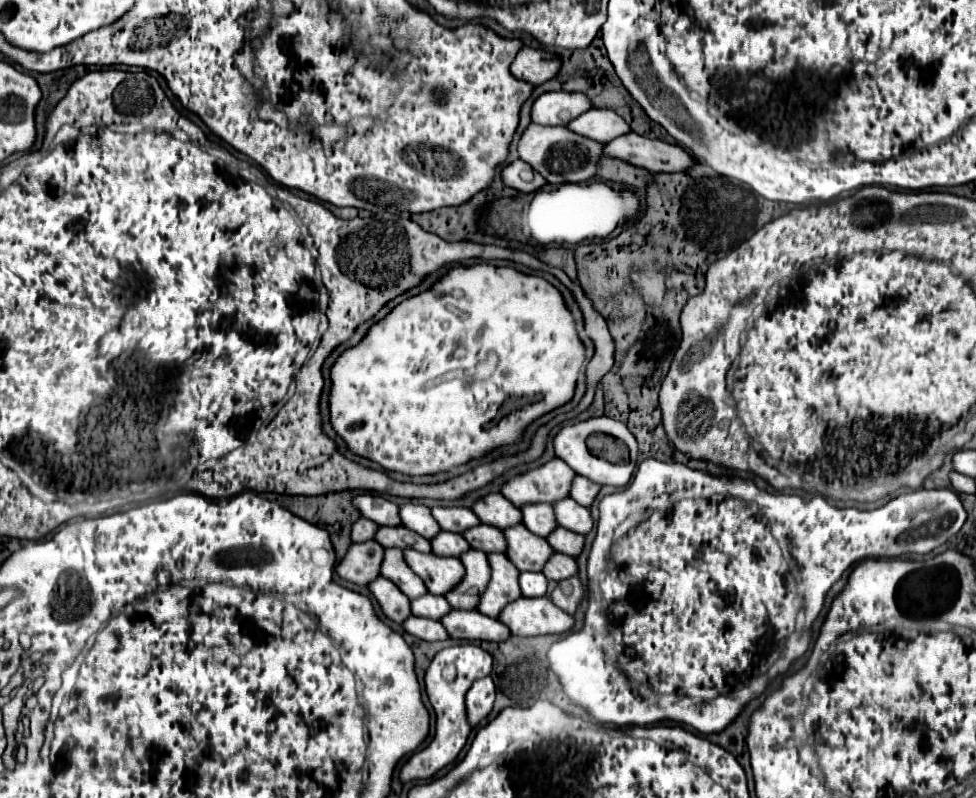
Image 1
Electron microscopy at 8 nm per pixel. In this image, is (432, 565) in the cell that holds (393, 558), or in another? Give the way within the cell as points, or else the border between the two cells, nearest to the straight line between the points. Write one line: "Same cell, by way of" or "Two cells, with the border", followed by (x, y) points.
Two cells, with the border (402, 549), (407, 566), (419, 576), (420, 581), (424, 582), (428, 591)

